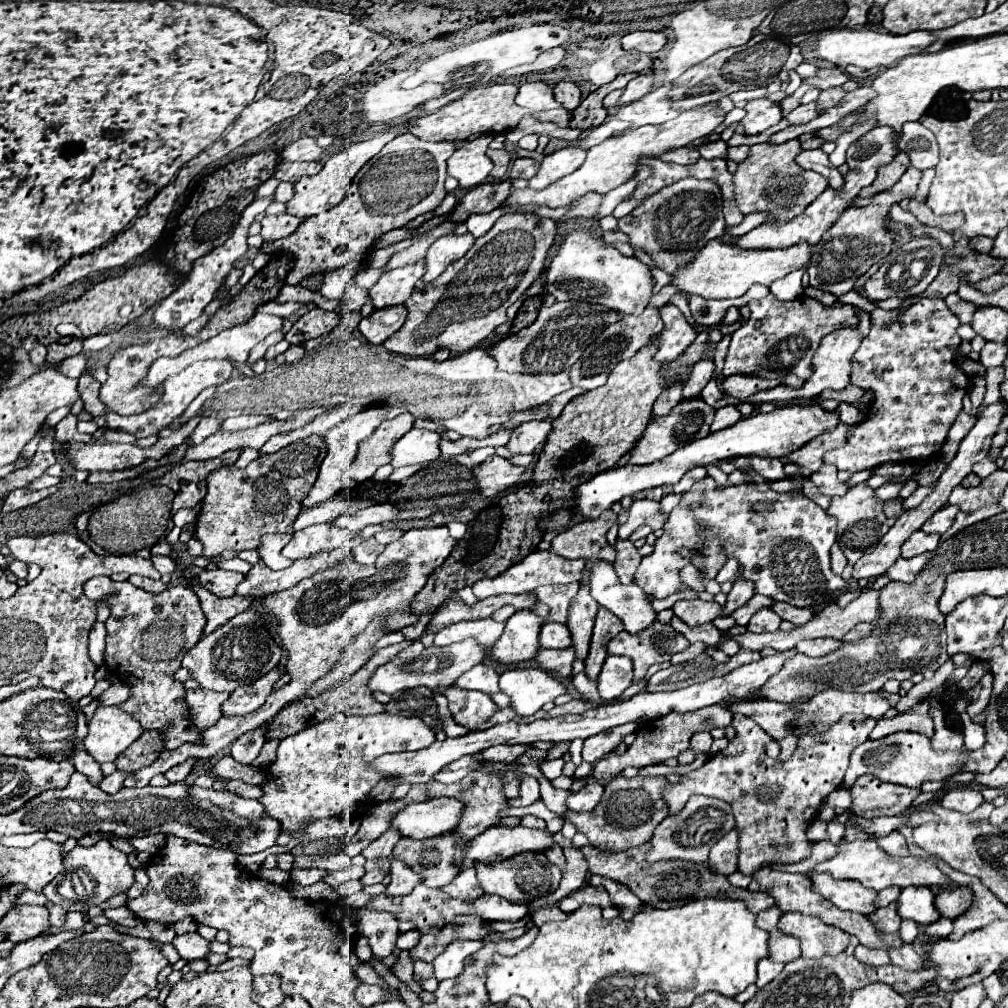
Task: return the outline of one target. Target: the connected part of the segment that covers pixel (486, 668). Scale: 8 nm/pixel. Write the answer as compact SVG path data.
M477 665L473 667L471 671L463 673L455 687L461 687L461 689L475 689L475 691L483 691L487 695L493 695L493 693L499 693L499 675L497 671L491 667L491 665Z

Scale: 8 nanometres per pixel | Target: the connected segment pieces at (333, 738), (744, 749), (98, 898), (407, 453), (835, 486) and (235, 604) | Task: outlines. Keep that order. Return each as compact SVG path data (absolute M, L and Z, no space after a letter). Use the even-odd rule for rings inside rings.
M339 713L279 743L277 759L271 763L271 775L267 773L269 781L261 785L265 795L259 801L267 815L281 821L283 831L289 831L293 837L303 837L309 821L343 817L365 807L369 791L379 783L379 775L369 771L373 759L383 753L427 747L433 741L435 733L419 717L391 713L359 717Z
M735 715L733 727L737 735L729 741L725 751L715 753L703 767L685 773L679 783L669 785L667 791L663 791L669 815L677 815L691 795L723 799L733 807L739 829L741 873L753 875L763 861L799 863L811 853L811 843L805 835L807 829L817 819L823 799L841 787L845 769L849 765L849 755L859 743L869 739L871 729L875 727L875 719L867 719L867 715L843 715L843 719L839 719L835 727L823 731L819 739L805 735L787 761L767 757L765 745L771 739L749 717ZM749 737L753 739L749 741ZM771 841L777 841L779 849L771 849Z
M99 839L93 847L75 847L73 851L69 851L63 859L63 873L57 875L45 889L43 889L43 895L47 897L47 901L51 901L53 905L59 905L59 907L65 907L65 911L79 911L79 913L87 913L93 905L101 905L103 901L119 895L119 893L125 893L133 883L135 883L135 869L129 865L127 861L127 855L117 851L115 847L111 847L111 843L107 839ZM63 883L71 883L71 889L75 891L77 899L65 899L59 895L59 885Z
M413 427L395 443L395 449L391 453L391 465L403 467L415 463L431 463L441 455L439 441L439 433Z
M823 465L817 473L813 473L809 477L813 481L813 485L819 487L819 491L823 495L829 495L829 497L835 497L835 495L845 495L847 493L847 485L843 485L839 479L837 479L837 467L835 465Z
M193 581L187 583L187 585L195 591L197 599L201 601L201 609L203 609L203 613L205 613L205 617L207 617L205 635L213 633L217 627L225 625L225 623L227 623L229 619L233 619L237 613L243 613L243 611L249 609L257 599L262 598L233 595L233 597L229 597L229 599L219 599L219 597L215 597L213 593L209 593L205 587L201 587L201 585L193 583Z

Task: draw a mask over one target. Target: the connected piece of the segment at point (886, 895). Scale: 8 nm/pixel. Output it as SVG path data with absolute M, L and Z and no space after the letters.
M889 887L889 889L883 889L879 891L879 897L877 897L877 905L879 907L885 907L889 903L893 903L901 893L901 887Z

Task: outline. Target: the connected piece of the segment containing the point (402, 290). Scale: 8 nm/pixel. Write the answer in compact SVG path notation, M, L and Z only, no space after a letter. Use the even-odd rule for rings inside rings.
M419 259L413 265L385 271L379 277L379 281L369 290L373 305L377 309L383 309L383 307L405 303L413 293L413 285L423 277L423 273L425 273L423 259Z

